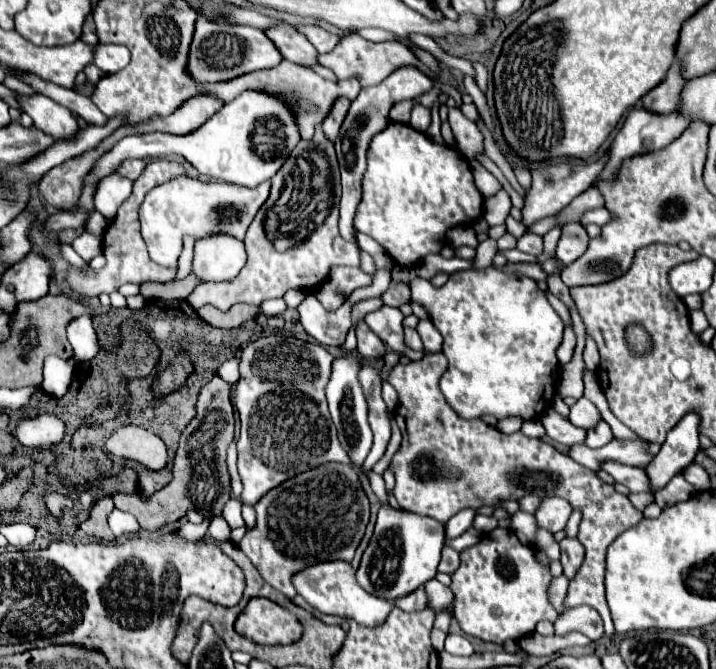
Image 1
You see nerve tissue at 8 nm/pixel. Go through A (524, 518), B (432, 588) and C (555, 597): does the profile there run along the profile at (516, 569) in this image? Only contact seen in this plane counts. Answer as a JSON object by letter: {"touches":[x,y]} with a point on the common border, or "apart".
{"A":{"touches":[519,539]},"B":{"touches":[453,596]},"C":{"touches":[548,598]}}

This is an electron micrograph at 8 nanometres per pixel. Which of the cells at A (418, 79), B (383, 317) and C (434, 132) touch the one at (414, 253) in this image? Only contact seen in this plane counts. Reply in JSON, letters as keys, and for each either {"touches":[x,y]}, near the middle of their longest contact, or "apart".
{"A":{"touches":[363,174]},"B":"apart","C":{"touches":[432,139]}}

